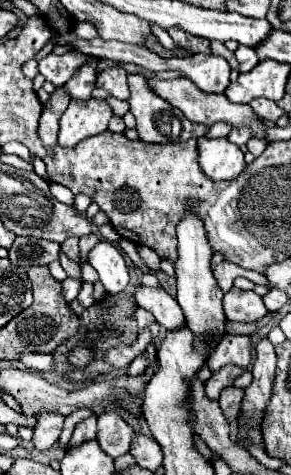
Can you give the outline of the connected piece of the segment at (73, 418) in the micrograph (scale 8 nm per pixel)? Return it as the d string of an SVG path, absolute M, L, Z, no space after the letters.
M82 408L82 409L73 411L65 418L64 426L59 438L60 447L66 449L67 443L69 442L72 436L75 426L79 422L88 418L91 415L93 415L93 412L91 412L91 410L89 410L88 408Z

